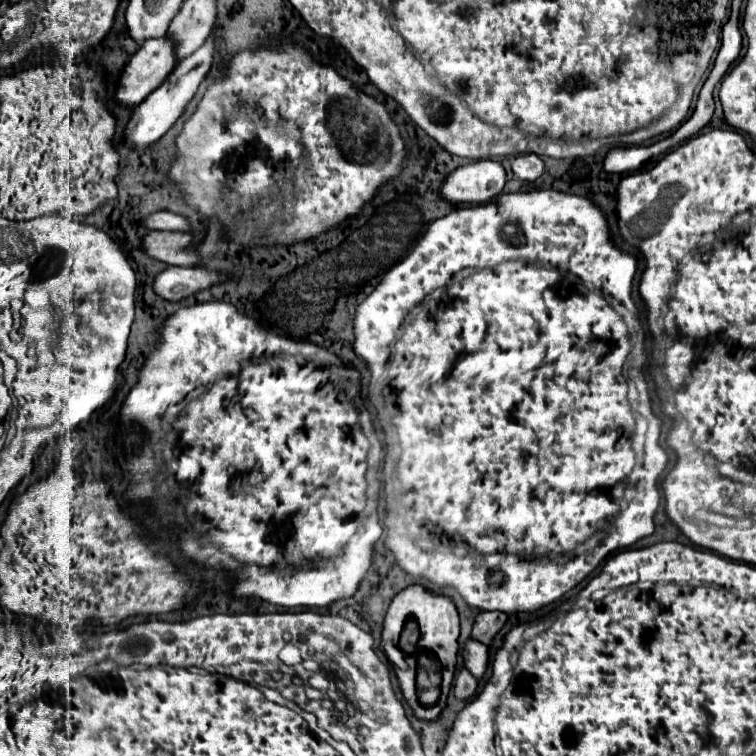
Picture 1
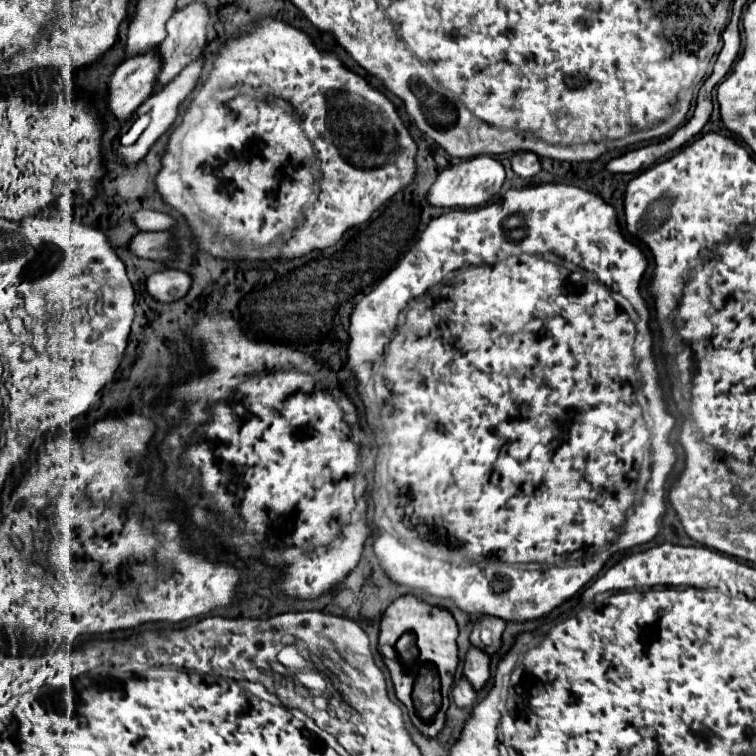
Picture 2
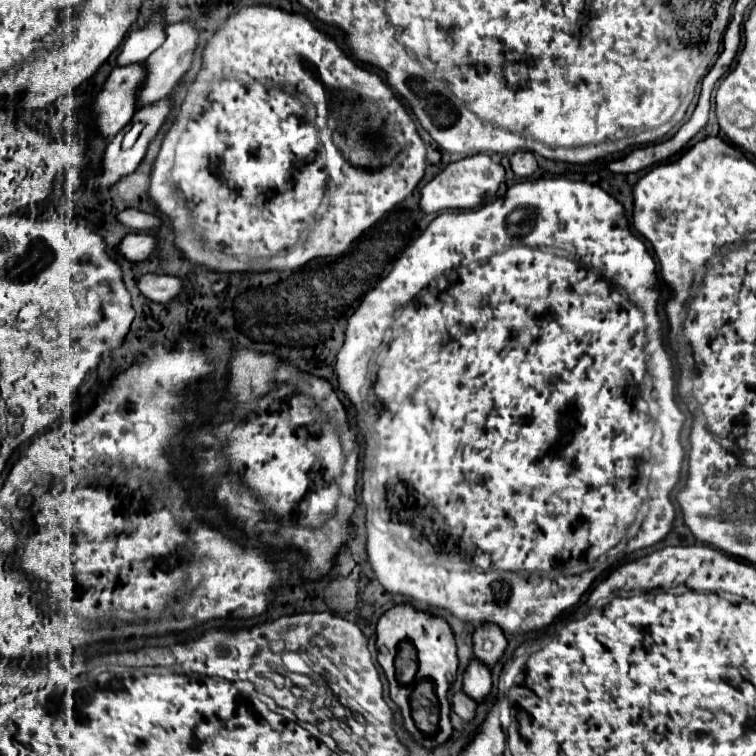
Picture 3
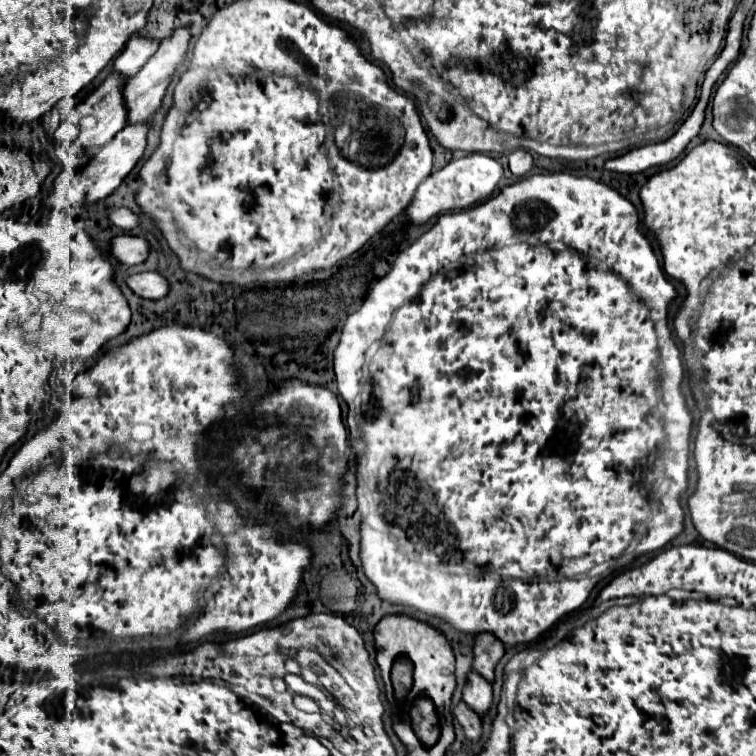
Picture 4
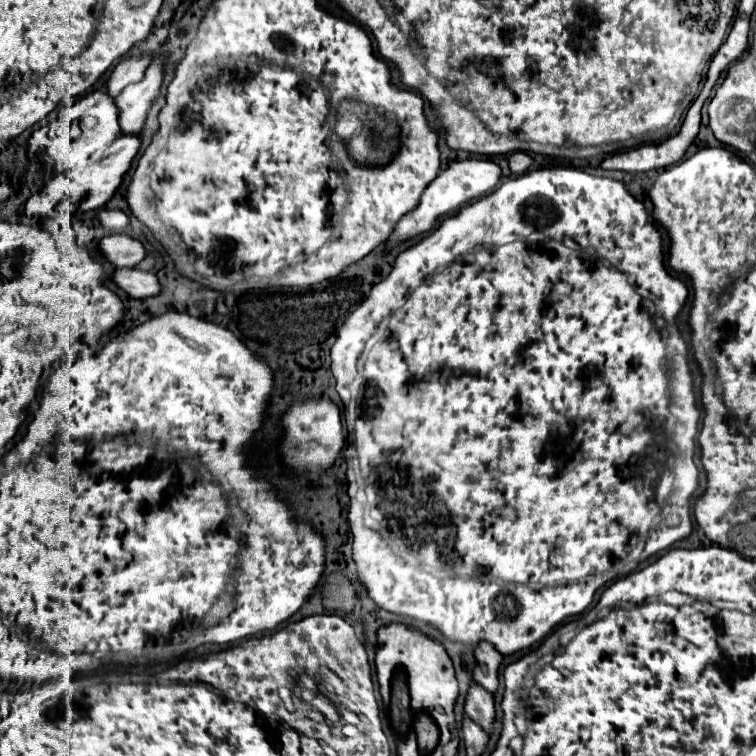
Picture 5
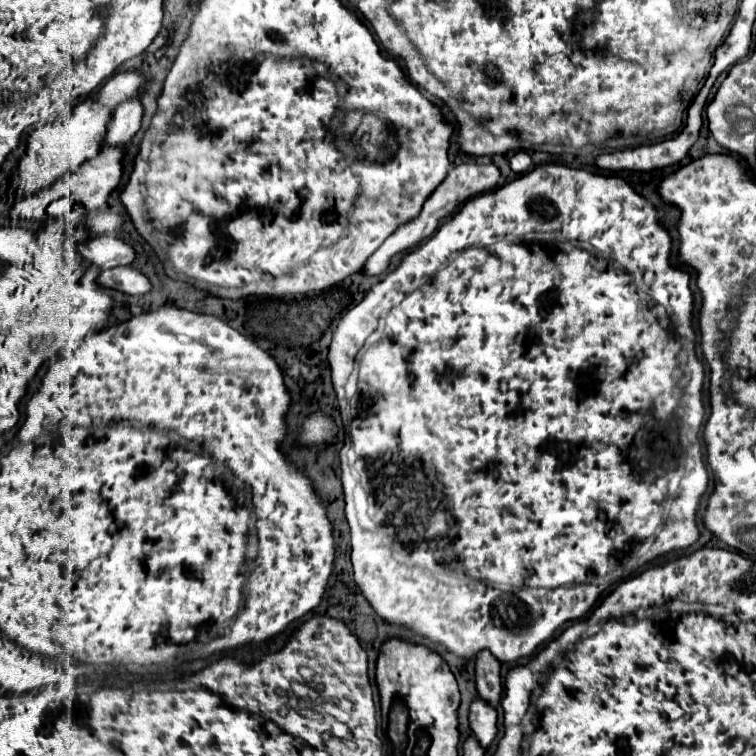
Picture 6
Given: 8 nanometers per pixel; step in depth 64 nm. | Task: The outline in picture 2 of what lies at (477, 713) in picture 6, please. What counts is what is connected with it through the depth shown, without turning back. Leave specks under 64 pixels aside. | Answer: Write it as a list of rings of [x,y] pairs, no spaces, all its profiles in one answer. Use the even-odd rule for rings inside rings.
[[[470,646],[466,660],[464,660],[464,676],[478,690],[488,682],[488,678],[490,678],[490,658],[484,654],[484,650]]]

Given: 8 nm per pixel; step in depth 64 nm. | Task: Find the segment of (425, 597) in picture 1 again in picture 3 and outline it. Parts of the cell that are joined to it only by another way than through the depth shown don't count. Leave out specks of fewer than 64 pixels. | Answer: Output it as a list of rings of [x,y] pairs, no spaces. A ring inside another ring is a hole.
[[[402,602],[402,604],[396,604],[394,608],[386,610],[380,620],[378,620],[378,628],[376,628],[376,636],[378,636],[378,646],[386,646],[390,648],[390,654],[394,654],[394,648],[398,646],[398,642],[402,640],[412,640],[416,650],[418,650],[418,678],[422,676],[428,676],[434,680],[436,684],[436,694],[440,698],[440,708],[442,708],[442,714],[440,714],[440,724],[438,724],[438,730],[436,734],[430,736],[430,746],[438,746],[442,742],[448,740],[450,732],[452,732],[452,726],[450,726],[450,720],[448,720],[448,712],[450,712],[450,704],[448,704],[448,690],[454,682],[454,676],[456,676],[456,668],[458,668],[458,658],[456,658],[456,642],[454,642],[454,632],[450,628],[450,624],[446,622],[446,618],[442,616],[432,616],[430,612],[422,612],[422,610],[416,610],[414,606],[410,606],[408,602]]]

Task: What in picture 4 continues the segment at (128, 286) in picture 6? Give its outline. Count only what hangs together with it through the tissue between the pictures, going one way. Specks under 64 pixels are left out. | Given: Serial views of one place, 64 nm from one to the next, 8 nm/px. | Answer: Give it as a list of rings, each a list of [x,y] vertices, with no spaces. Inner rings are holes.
[[[142,272],[142,274],[134,274],[128,278],[128,286],[142,298],[148,300],[160,300],[168,294],[168,280],[164,276],[160,276],[158,272]]]

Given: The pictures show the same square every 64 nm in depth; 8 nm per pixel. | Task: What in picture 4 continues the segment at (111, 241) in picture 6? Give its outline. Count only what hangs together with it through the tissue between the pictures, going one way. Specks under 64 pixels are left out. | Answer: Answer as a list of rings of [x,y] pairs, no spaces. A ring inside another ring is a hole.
[[[122,234],[112,238],[112,254],[118,262],[128,262],[126,266],[134,266],[146,260],[150,250],[150,244],[146,238],[132,236],[132,234]]]

